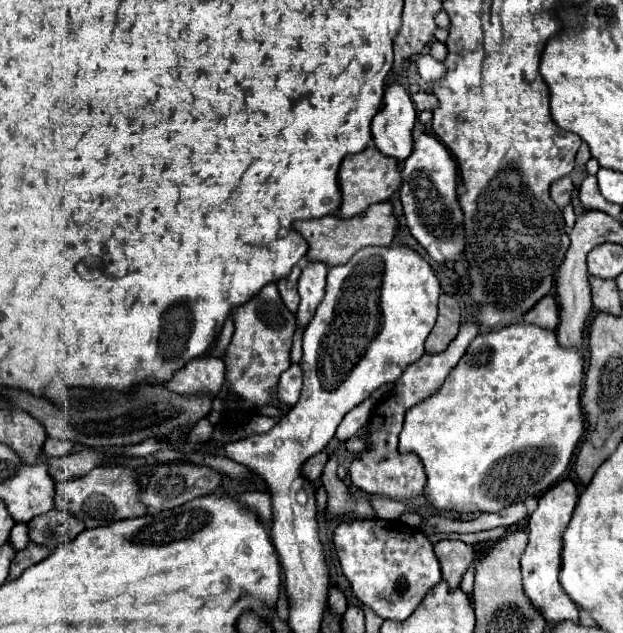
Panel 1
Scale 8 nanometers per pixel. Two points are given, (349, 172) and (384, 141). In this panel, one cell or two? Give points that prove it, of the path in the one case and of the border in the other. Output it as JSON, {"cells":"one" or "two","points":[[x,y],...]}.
{"cells":"two","points":[[372,144],[384,156],[395,158],[401,167]]}

